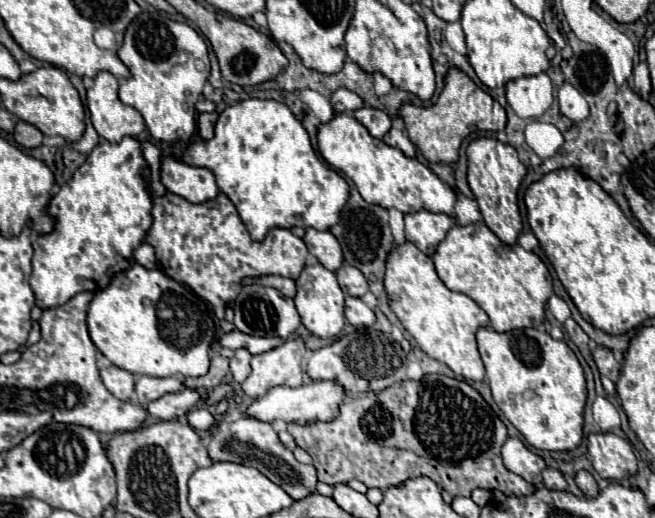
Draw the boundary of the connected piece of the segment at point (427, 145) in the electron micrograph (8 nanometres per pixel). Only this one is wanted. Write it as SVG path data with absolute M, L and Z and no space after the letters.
M459 69L449 71L447 85L435 105L431 107L403 105L399 115L409 131L409 139L423 153L423 157L429 163L443 163L443 165L453 165L459 159L457 157L459 147L463 139L469 137L473 131L477 129L479 131L501 131L507 121L505 109Z

